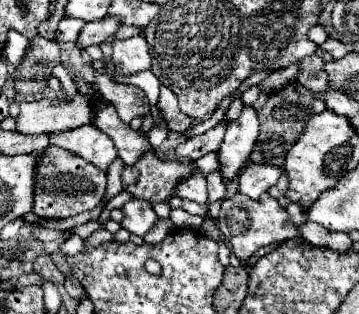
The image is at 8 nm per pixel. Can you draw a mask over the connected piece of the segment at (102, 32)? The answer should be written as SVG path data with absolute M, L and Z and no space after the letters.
M106 16L104 20L96 20L96 22L88 22L78 38L78 42L82 44L82 48L90 46L90 44L100 44L104 42L108 36L116 34L116 30L120 28L120 18L116 16Z

